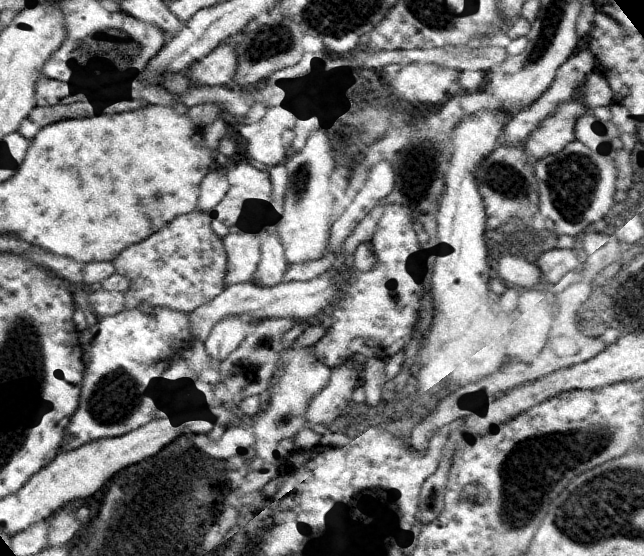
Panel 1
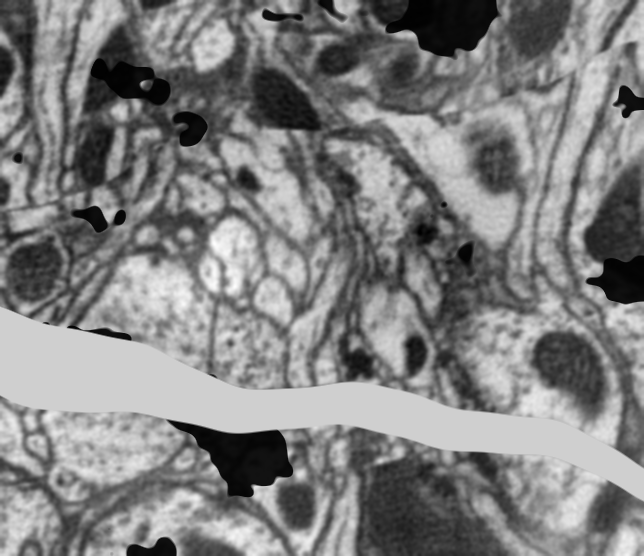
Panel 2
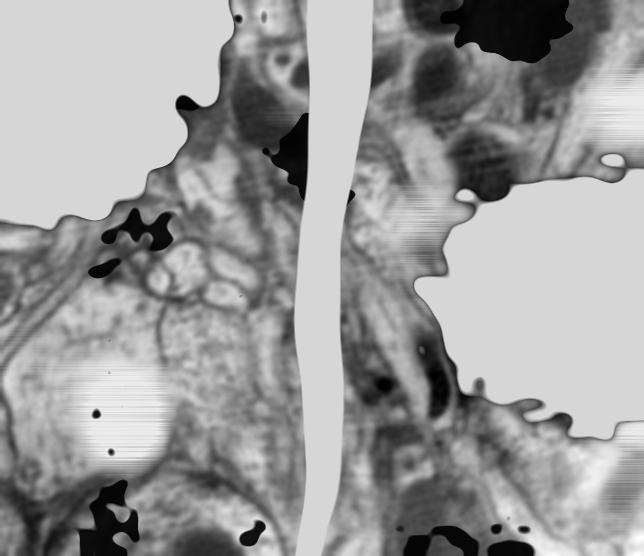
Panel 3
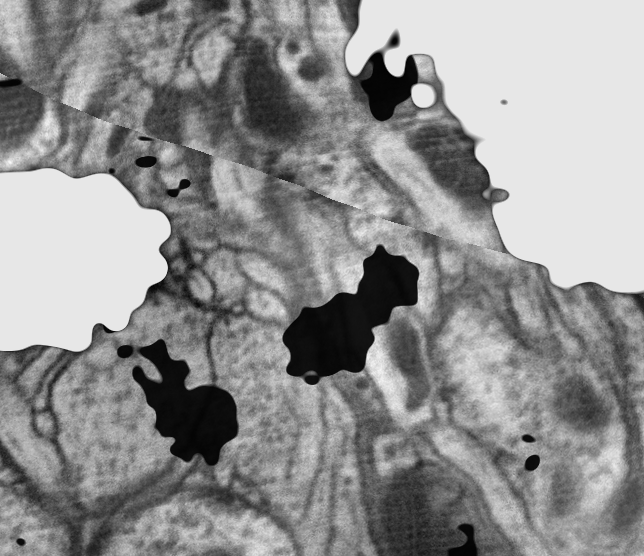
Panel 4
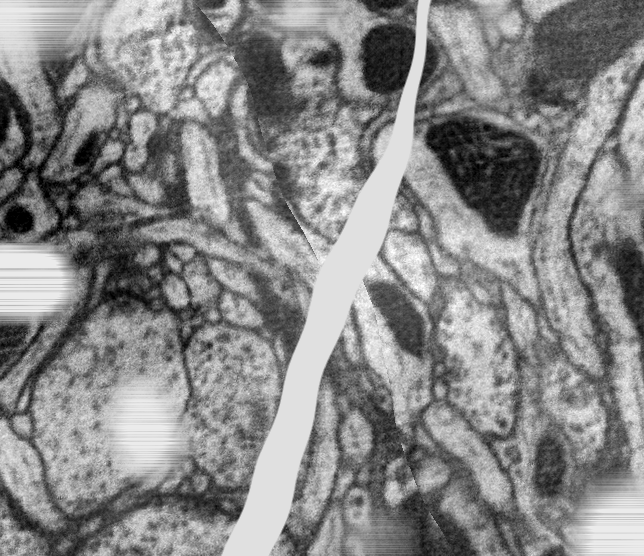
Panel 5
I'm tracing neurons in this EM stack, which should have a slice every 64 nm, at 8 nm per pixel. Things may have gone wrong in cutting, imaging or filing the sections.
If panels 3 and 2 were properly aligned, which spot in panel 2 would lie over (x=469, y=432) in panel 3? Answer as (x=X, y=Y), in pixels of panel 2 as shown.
(x=448, y=388)

